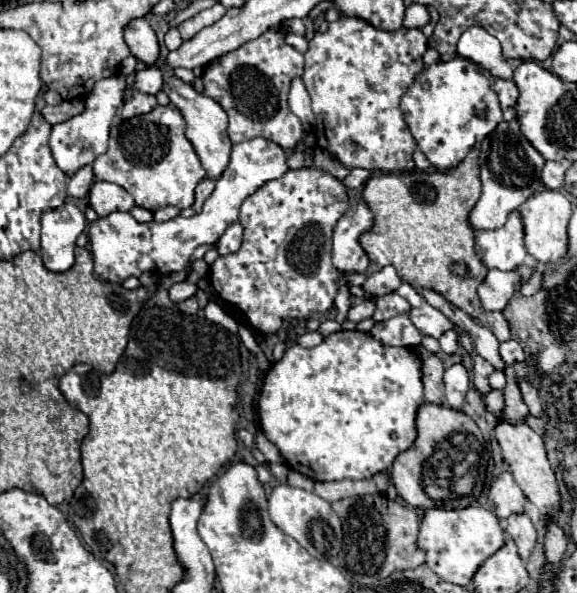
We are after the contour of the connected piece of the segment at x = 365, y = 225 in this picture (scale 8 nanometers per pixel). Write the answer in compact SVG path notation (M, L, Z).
M363 201L353 207L351 217L341 217L333 231L333 265L341 273L365 273L369 267L369 257L359 245L359 235L369 231L373 225L373 215Z

